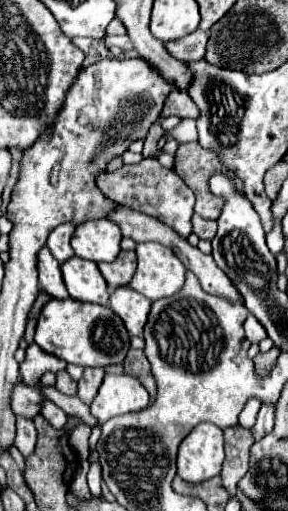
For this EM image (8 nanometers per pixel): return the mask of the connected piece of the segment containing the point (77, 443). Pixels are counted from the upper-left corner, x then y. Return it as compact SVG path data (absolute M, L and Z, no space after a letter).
M79 423L73 427L71 435L69 435L69 443L73 447L73 451L77 453L79 459L87 459L89 457L89 435L91 435L91 427L85 425L85 423Z

